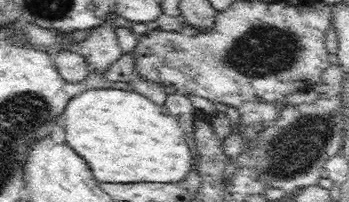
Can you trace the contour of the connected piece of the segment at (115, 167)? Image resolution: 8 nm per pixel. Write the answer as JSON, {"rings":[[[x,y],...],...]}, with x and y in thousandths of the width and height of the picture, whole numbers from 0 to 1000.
{"rings":[[[332,436],[249,441],[195,500],[189,564],[189,698],[206,743],[252,802],[252,827],[281,906],[372,911],[430,901],[499,911],[542,871],[559,757],[533,698],[530,649],[504,579],[413,470]]]}

